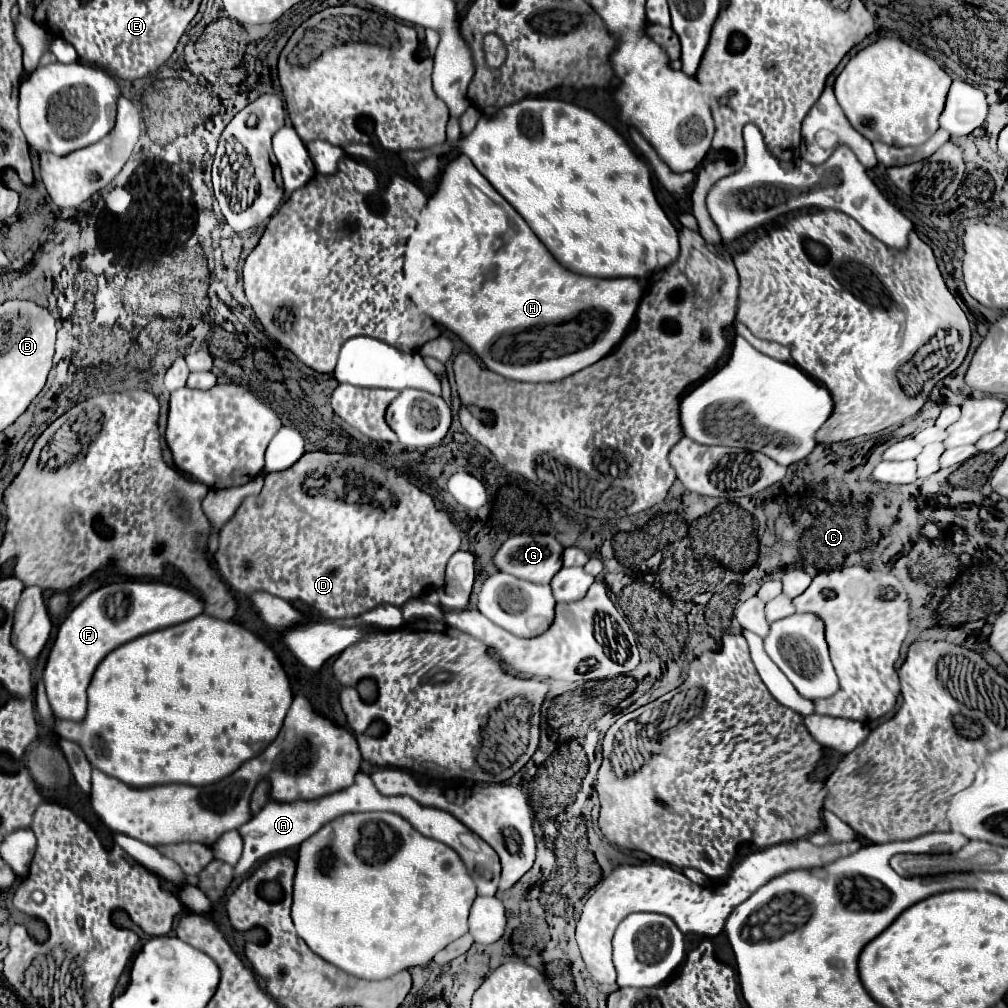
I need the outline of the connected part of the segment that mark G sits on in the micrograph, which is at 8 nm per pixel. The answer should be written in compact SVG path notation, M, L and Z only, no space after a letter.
M518 534L518 536L510 536L500 550L494 556L494 564L498 566L498 570L508 572L516 578L522 580L530 580L536 584L548 584L554 574L562 568L562 544L550 536L550 534Z

